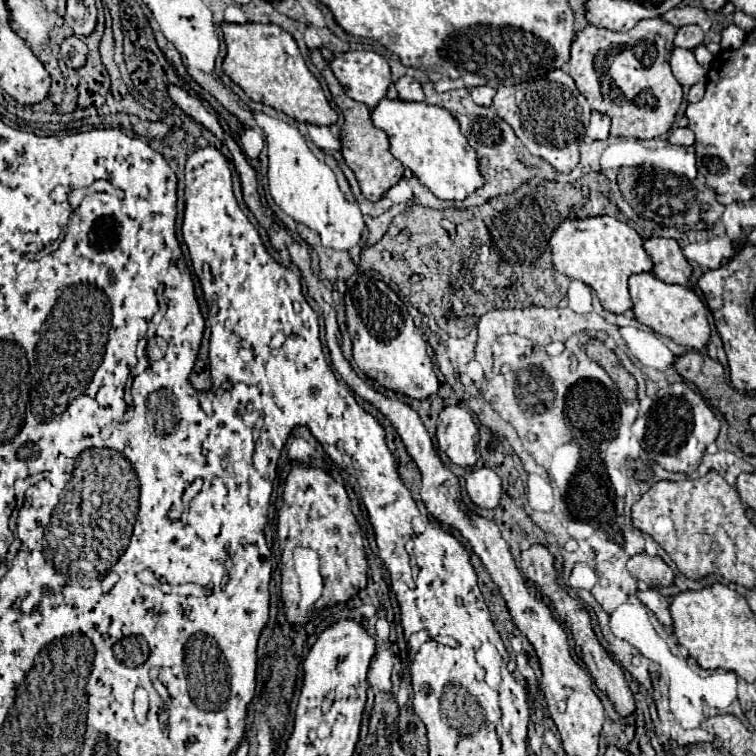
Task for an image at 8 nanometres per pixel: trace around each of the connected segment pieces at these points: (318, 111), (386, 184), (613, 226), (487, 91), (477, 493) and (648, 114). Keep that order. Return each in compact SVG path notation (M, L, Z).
M221 23L227 55L223 59L223 73L231 77L253 101L265 103L301 123L331 125L337 113L331 109L319 81L307 69L301 51L291 33L273 23Z
M315 49L311 51L311 61L313 65L321 71L321 75L325 77L327 81L327 87L331 91L331 97L335 101L337 107L341 107L341 113L345 117L343 121L343 127L341 127L341 155L345 159L345 163L353 169L357 181L359 181L359 187L361 187L361 193L363 197L371 199L371 201L377 201L383 197L383 193L393 187L401 177L403 177L403 163L399 163L399 159L395 159L389 151L389 139L387 135L377 129L373 123L371 123L371 115L369 115L369 109L363 107L363 103L359 101L353 101L351 97L345 95L343 87L339 85L339 81L335 79L335 75L331 73L327 61L321 57L321 51Z
M609 215L561 221L551 233L549 247L555 269L593 287L603 309L611 313L625 313L631 309L627 277L653 269L649 255L643 251L643 239L639 233L627 223Z
M473 87L471 89L471 97L477 105L483 105L483 107L489 107L493 97L495 97L495 89L493 87Z
M475 469L465 481L467 495L481 509L495 509L501 499L501 479L493 469Z
M663 17L643 19L631 31L615 33L587 25L571 45L569 75L593 111L611 117L613 137L653 139L667 133L683 99L683 89L669 67L677 27Z

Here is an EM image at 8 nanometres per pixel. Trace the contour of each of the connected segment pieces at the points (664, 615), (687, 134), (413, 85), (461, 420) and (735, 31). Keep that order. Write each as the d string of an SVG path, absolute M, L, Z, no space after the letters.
M641 587L637 591L637 597L655 613L655 617L659 619L663 627L671 627L671 613L667 611L667 603L669 603L667 597L663 597L657 589L651 589L651 587Z
M677 127L677 129L673 129L673 133L669 135L669 143L671 143L671 145L689 147L689 145L693 145L693 141L695 141L695 135L693 135L693 131L691 131L689 127Z
M409 75L399 77L397 83L395 83L395 87L397 87L399 97L401 97L403 101L423 101L423 99L425 99L419 81L415 81L415 79L409 77Z
M445 407L437 419L437 447L459 467L473 467L479 459L475 445L479 429L461 407Z
M729 25L725 29L725 37L721 39L721 47L723 49L739 49L745 41L745 31L739 29L737 25Z

